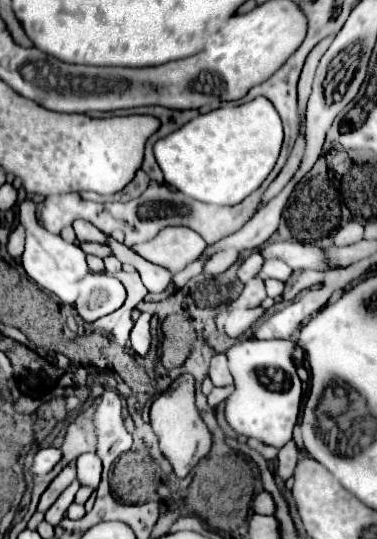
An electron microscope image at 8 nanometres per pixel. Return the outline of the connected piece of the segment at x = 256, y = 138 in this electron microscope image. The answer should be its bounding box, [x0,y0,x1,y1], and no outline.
[154,97,282,205]

